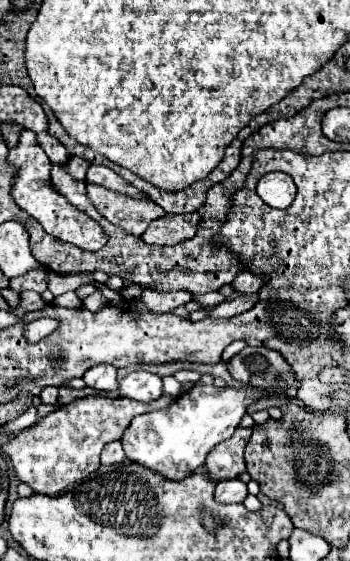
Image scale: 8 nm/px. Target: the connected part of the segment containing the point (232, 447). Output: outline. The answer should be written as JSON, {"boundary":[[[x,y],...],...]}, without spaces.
{"boundary":[[[238,428],[226,444],[220,444],[210,452],[206,458],[206,468],[208,476],[216,482],[220,480],[232,480],[238,478],[246,468],[244,468],[244,446],[250,440],[252,428]]]}

